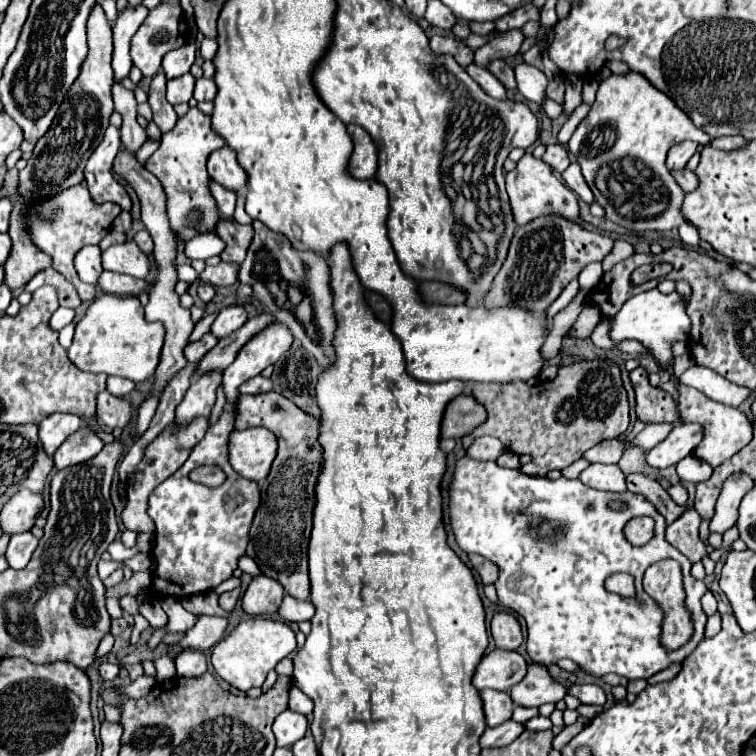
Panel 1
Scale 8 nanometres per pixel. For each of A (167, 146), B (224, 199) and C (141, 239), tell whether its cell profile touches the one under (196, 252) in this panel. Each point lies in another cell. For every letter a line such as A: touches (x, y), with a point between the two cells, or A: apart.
A: touches (200, 233)
B: apart
C: apart

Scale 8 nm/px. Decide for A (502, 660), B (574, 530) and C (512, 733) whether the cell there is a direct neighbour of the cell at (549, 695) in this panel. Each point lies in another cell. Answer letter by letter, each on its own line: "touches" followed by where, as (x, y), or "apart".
A: touches (522, 679)
B: touches (541, 663)
C: apart

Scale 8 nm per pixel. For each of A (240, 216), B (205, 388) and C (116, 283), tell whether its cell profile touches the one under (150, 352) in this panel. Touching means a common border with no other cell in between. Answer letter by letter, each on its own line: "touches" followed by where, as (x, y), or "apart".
A: apart
B: apart
C: touches (117, 294)

